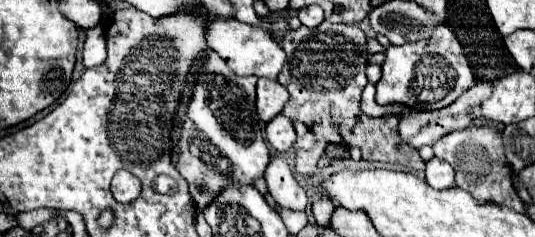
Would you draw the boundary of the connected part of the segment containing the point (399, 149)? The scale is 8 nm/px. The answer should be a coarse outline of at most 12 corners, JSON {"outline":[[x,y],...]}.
{"outline":[[322,22],[282,36],[290,92],[282,114],[316,136],[296,174],[326,144],[424,170],[398,116],[368,118],[366,34]]}

